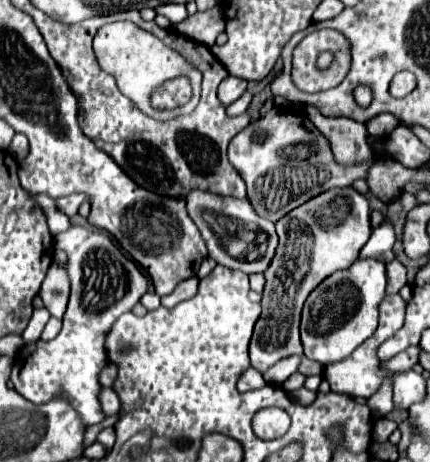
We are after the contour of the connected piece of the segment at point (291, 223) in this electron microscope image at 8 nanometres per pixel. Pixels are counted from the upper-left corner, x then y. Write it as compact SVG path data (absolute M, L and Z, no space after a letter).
M333 188L313 200L291 210L277 222L279 246L271 266L265 272L263 312L255 324L249 346L251 366L259 372L269 370L281 358L303 355L300 320L303 302L309 292L331 272L349 268L359 256L359 250L371 236L371 208L363 194L355 188Z

